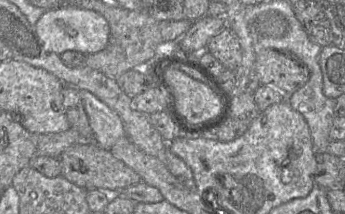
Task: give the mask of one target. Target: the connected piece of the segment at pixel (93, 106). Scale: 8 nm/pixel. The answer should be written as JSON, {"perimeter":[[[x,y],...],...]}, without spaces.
{"perimeter":[[[80,90],[79,93],[92,129],[92,141],[110,150],[120,138],[126,136],[120,117],[91,92]]]}

